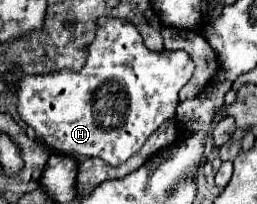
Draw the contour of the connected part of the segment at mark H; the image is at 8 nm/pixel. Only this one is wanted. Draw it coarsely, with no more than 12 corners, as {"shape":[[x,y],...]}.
{"shape":[[104,18],[82,70],[26,76],[50,152],[118,166],[178,106],[194,62]]}

